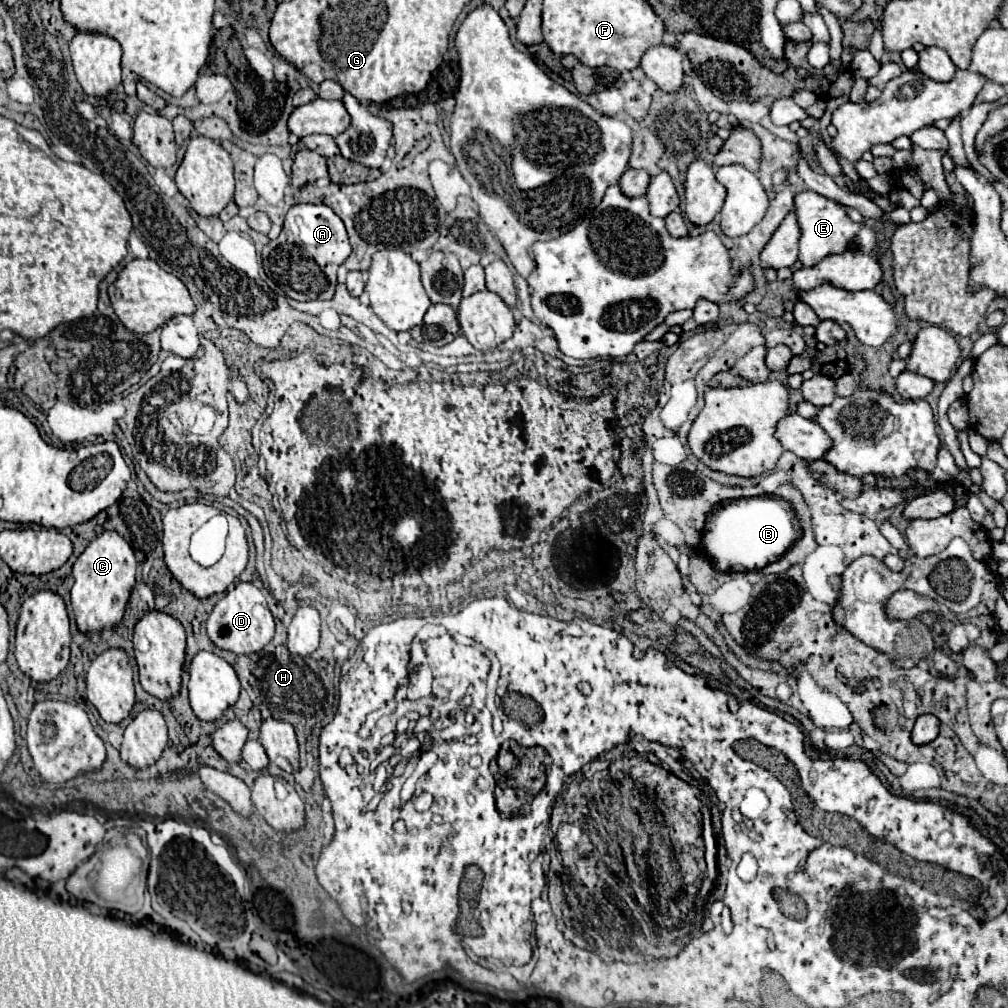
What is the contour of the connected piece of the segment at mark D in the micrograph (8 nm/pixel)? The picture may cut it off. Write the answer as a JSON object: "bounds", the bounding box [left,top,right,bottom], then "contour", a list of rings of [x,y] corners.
{"bounds":[207,583,275,655],"contour":[[[237,583],[231,585],[225,591],[225,597],[213,607],[209,619],[207,619],[207,633],[211,641],[225,651],[237,653],[237,655],[249,655],[261,651],[275,633],[275,621],[267,607],[265,595],[253,585],[253,583]]]}

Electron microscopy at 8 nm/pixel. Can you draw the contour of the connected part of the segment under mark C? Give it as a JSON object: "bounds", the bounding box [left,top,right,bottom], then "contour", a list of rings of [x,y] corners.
{"bounds":[71,531,135,633],"contour":[[[105,531],[87,545],[73,565],[75,583],[71,589],[71,609],[81,633],[101,631],[103,627],[113,627],[121,621],[129,595],[135,587],[135,569],[135,553],[117,531]]]}

